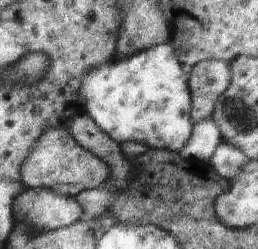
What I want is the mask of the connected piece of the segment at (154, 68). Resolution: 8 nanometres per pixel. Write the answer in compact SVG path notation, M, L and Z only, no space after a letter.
M168 42L151 46L135 56L129 56L125 60L115 62L109 60L105 66L89 70L81 78L79 86L80 100L85 102L85 110L91 116L91 120L115 142L139 142L145 144L151 150L180 151L181 146L191 138L194 123L191 122L192 98L188 88L188 70L177 62L173 46Z

